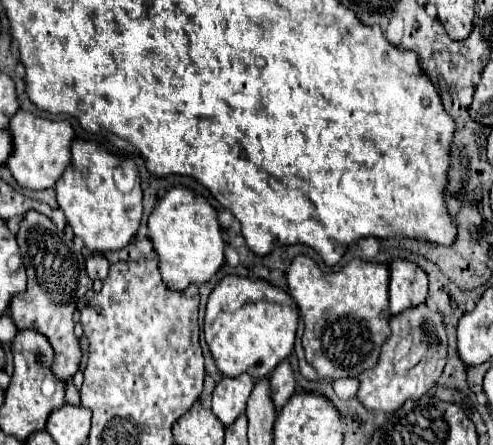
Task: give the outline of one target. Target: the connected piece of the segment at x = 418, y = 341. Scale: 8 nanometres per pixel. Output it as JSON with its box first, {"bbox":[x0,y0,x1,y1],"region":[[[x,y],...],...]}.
{"bbox":[357,305,447,413],"region":[[[427,305],[413,307],[397,317],[391,317],[391,337],[381,349],[381,357],[375,367],[359,375],[361,387],[357,399],[373,411],[393,413],[405,401],[419,401],[441,377],[447,363],[447,333],[441,315]]]}

